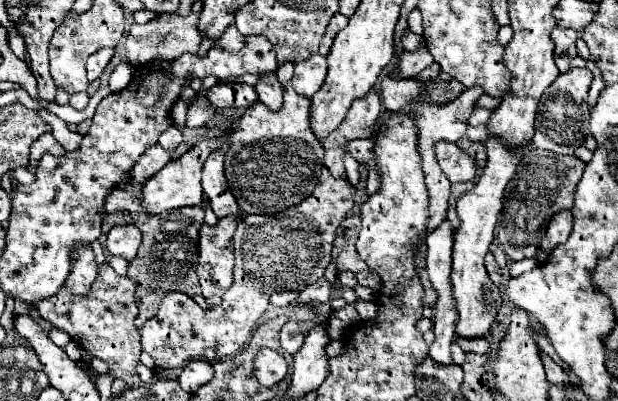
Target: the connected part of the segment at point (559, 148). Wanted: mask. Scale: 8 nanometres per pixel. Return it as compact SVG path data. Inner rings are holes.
M570 69L568 73L562 73L554 85L546 89L546 93L540 97L538 111L536 111L536 125L534 125L534 147L548 149L558 155L574 155L574 151L584 145L584 139L588 135L588 87L592 83L592 73L584 69Z

